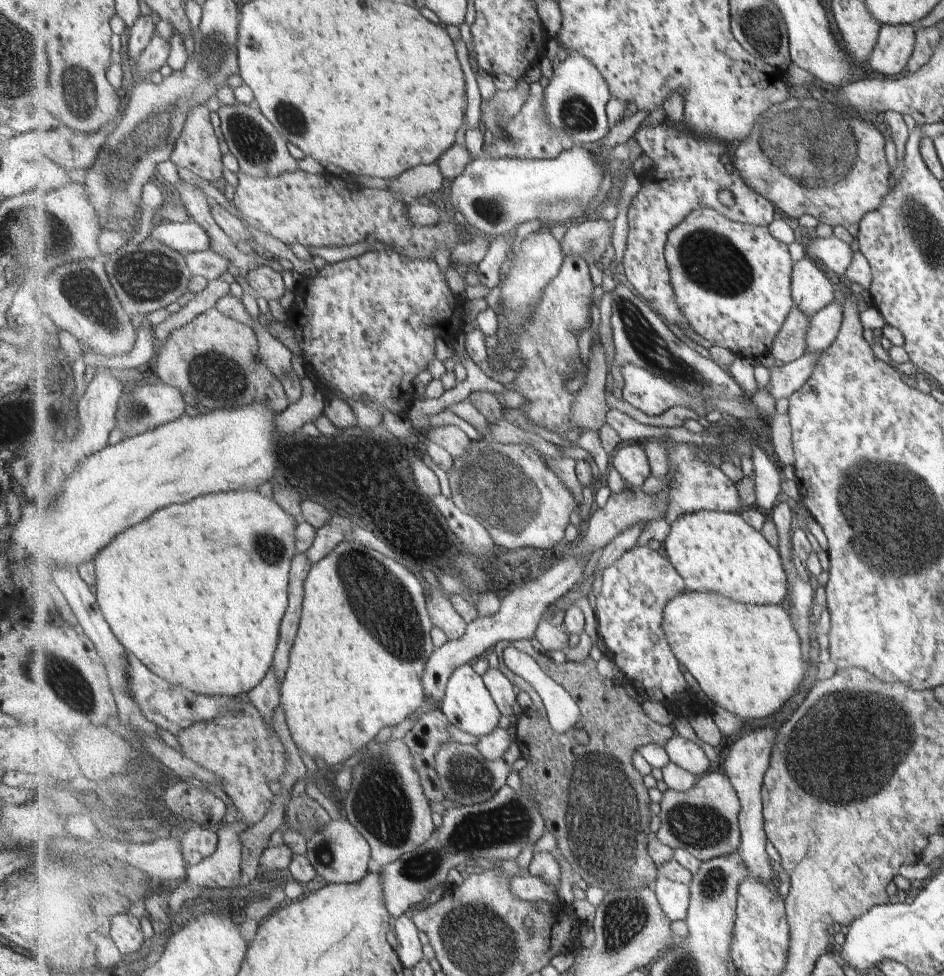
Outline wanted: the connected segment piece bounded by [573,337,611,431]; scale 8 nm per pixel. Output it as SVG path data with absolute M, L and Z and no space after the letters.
M601 341L591 347L587 367L589 373L586 375L587 381L579 390L579 400L573 407L573 422L582 430L600 430L606 424L606 416L611 407L606 399L608 390L608 366L606 353Z

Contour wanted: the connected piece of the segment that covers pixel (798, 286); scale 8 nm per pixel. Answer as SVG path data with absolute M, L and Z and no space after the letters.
M806 256L795 264L793 275L793 297L796 307L809 317L818 315L832 303L841 300L831 273L826 273L816 261Z

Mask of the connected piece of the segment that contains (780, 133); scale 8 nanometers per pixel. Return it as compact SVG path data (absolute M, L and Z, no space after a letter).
M792 96L784 104L776 105L771 108L767 114L759 120L755 132L750 139L740 143L735 150L736 160L734 161L734 170L740 173L741 177L746 179L746 184L755 189L761 195L767 196L780 211L796 223L798 218L804 214L813 215L819 222L829 224L834 229L839 226L846 227L856 238L860 234L861 224L871 212L880 210L884 198L888 192L888 182L890 182L890 170L886 164L886 154L884 154L884 136L880 134L880 127L867 122L859 113L844 112L844 108L838 108L831 102L822 103L813 97L810 99L797 99Z

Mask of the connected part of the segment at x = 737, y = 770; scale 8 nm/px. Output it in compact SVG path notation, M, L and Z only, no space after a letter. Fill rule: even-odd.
M778 726L761 727L753 730L749 734L743 735L730 748L727 760L724 764L726 772L730 774L738 794L743 802L741 814L741 827L743 834L743 846L738 852L744 857L745 863L751 868L750 880L768 880L774 878L774 868L772 860L768 854L769 832L765 815L765 800L763 798L763 788L767 772L771 769L775 744L777 743L781 728Z

